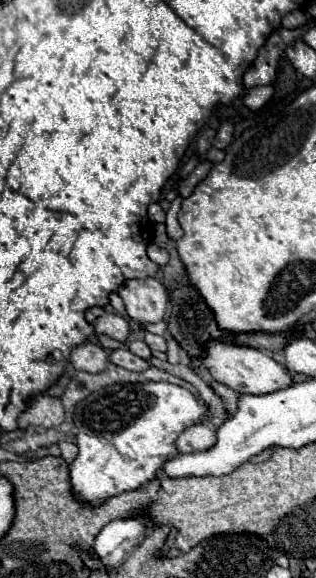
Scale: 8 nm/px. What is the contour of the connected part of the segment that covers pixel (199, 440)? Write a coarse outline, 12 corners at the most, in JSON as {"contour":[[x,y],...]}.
{"contour":[[197,424],[181,432],[177,450],[199,452],[215,444],[215,430]]}

